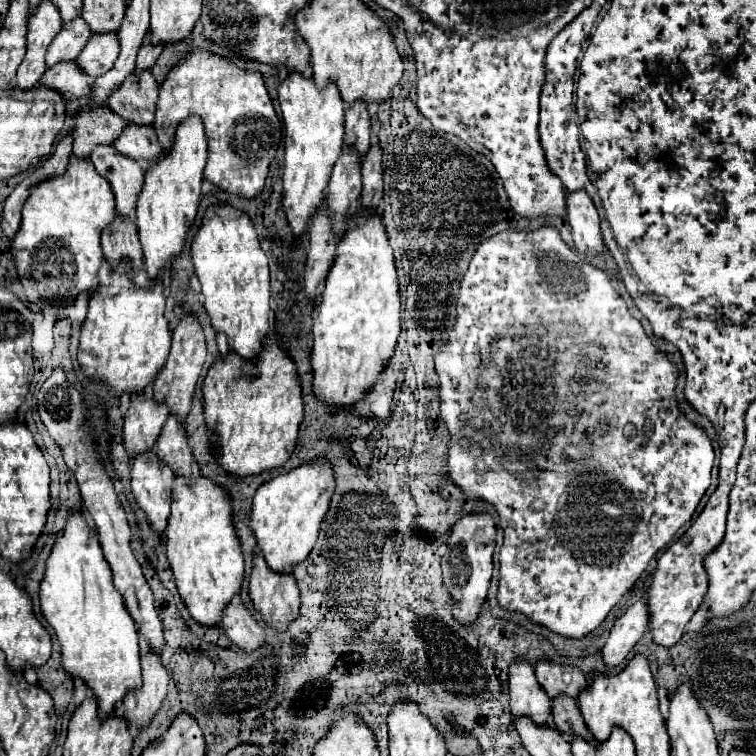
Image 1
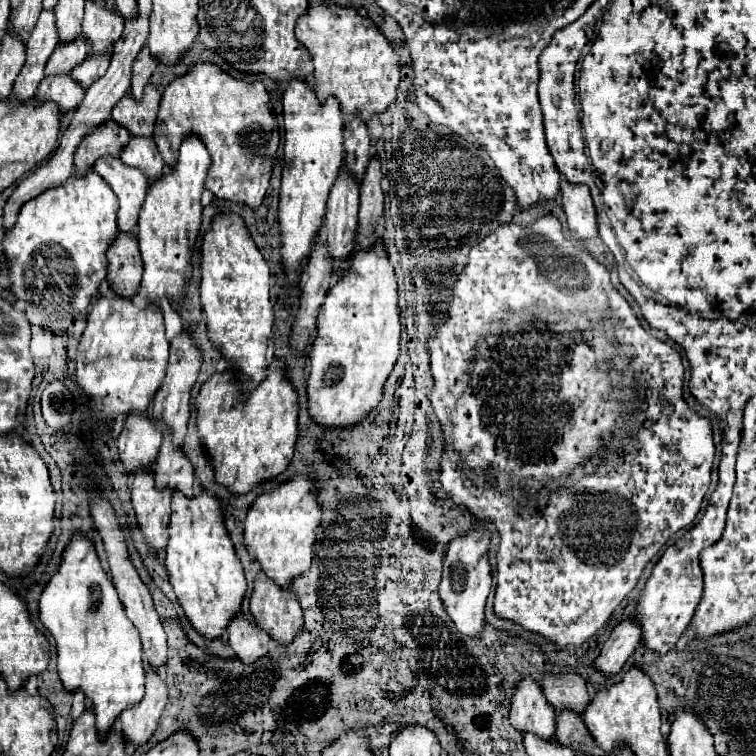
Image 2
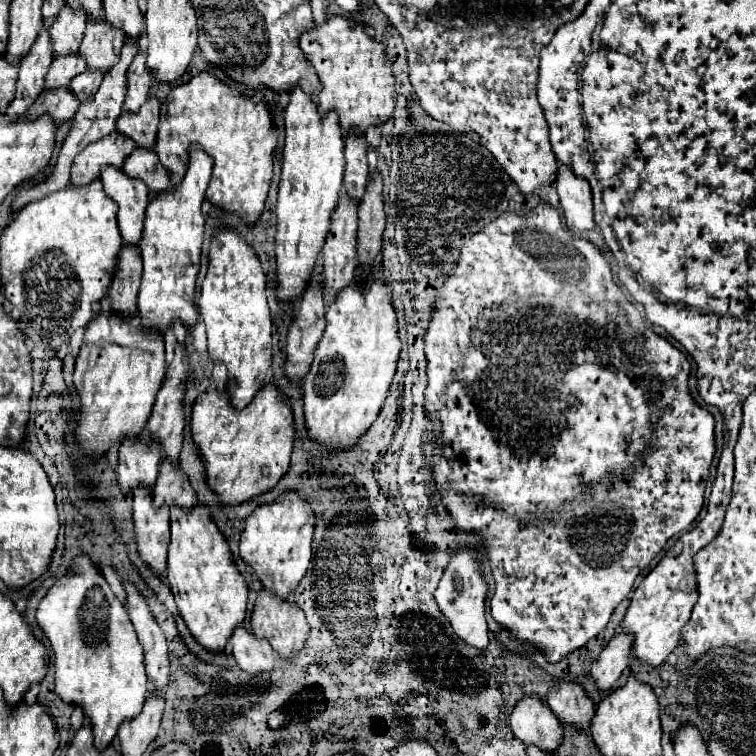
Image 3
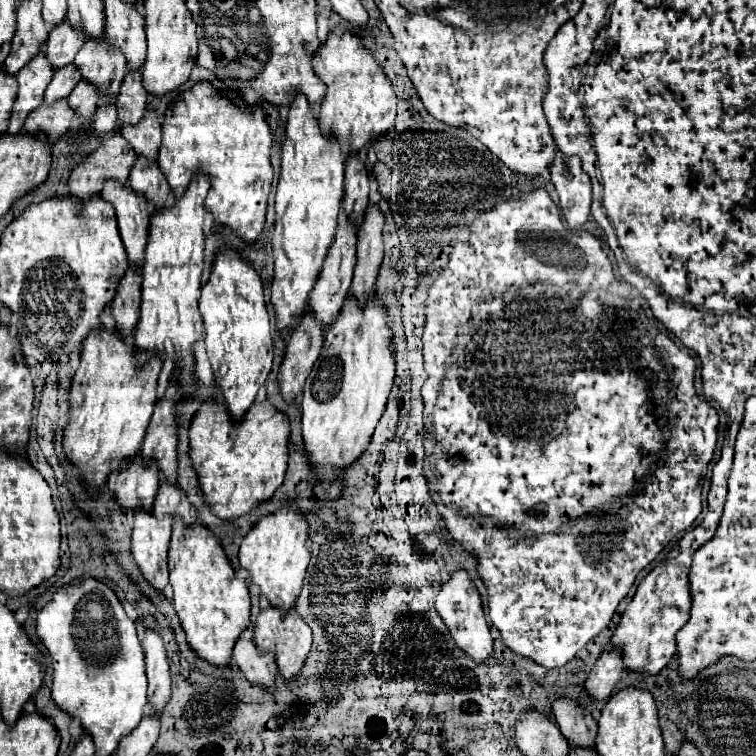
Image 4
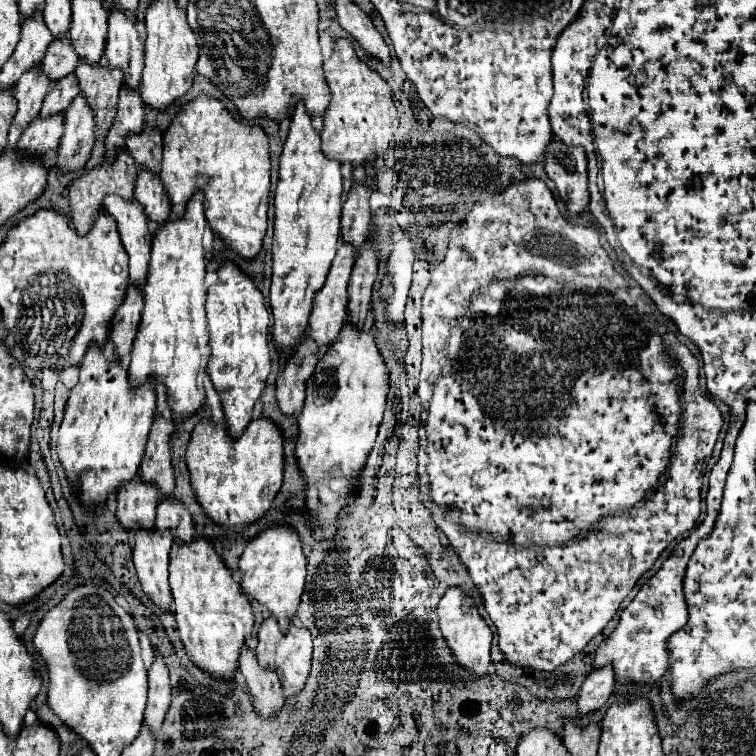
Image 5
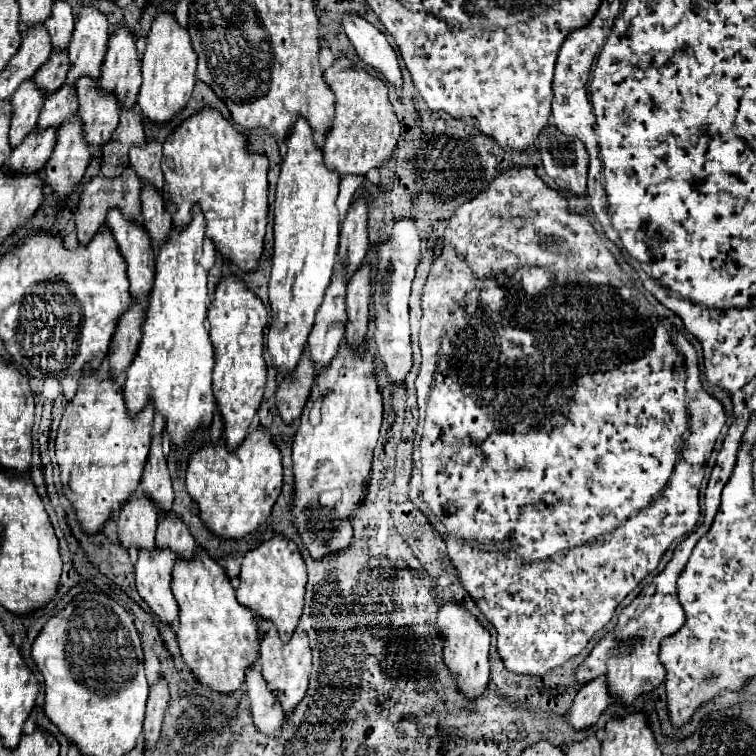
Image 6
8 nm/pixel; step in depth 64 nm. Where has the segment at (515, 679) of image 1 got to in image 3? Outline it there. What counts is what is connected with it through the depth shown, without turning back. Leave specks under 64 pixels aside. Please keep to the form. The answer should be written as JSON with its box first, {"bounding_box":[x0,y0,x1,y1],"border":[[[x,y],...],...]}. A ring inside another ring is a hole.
{"bounding_box":[510,698,562,752],"border":[[[522,698],[510,714],[510,728],[526,746],[536,744],[554,752],[562,742],[562,724],[542,698]]]}

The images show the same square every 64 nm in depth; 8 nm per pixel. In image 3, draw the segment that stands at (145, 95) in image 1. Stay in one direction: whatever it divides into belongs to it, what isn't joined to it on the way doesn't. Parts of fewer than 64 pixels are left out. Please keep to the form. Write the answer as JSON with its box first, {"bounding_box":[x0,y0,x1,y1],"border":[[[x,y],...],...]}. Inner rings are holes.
{"bounding_box":[118,96,160,148],"border":[[[150,96],[138,112],[122,112],[118,116],[118,130],[130,136],[136,142],[136,146],[154,148],[158,132],[158,114],[160,100],[156,96]]]}

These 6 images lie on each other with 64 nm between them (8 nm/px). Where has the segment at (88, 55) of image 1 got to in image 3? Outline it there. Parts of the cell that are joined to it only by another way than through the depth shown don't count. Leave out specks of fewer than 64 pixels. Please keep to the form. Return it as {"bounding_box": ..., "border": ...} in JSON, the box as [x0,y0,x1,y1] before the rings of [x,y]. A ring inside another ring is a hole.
{"bounding_box":[70,70,104,100],"border":[[[84,70],[82,74],[74,76],[74,82],[70,82],[70,88],[76,92],[76,96],[80,100],[86,100],[88,96],[92,96],[98,90],[102,78],[104,78],[104,74],[98,74],[96,70]]]}

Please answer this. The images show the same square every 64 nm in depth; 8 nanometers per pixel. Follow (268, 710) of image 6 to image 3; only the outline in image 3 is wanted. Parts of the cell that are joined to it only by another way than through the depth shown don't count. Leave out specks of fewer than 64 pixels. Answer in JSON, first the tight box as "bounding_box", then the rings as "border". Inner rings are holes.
{"bounding_box":[230,626,276,672],"border":[[[244,626],[234,628],[234,634],[230,638],[230,648],[236,658],[236,664],[246,672],[274,668],[276,654],[270,648],[270,644],[262,642],[262,638],[254,638],[254,634]]]}

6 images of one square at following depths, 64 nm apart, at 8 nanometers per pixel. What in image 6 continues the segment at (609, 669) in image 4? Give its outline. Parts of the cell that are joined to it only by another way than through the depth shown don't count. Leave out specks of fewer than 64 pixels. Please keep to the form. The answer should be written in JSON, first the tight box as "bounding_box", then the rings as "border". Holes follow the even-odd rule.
{"bounding_box":[568,676,610,730],"border":[[[598,676],[592,682],[582,684],[578,690],[572,708],[568,712],[568,720],[576,730],[588,728],[596,724],[598,716],[604,712],[604,708],[610,704],[610,692],[608,692],[608,682],[606,678]]]}

